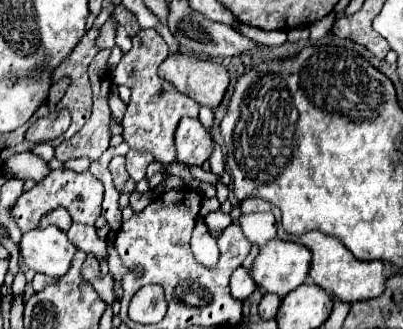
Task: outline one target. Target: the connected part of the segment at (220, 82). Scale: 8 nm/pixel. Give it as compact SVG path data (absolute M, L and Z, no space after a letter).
M169 55L163 65L159 67L159 75L165 77L167 81L171 81L181 93L189 95L191 99L195 99L201 107L209 107L209 109L217 109L223 101L223 95L229 87L229 73L223 65L219 63L211 63L211 61L201 61L195 59L191 55Z

